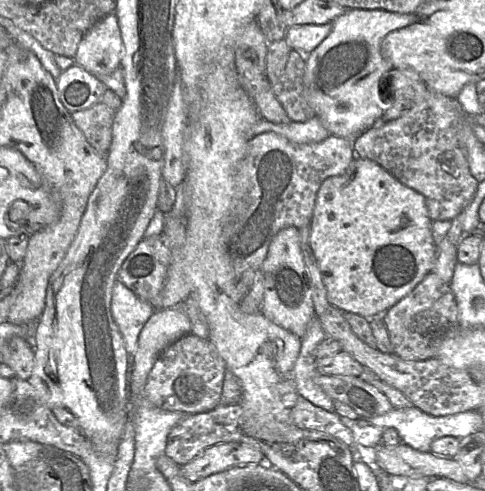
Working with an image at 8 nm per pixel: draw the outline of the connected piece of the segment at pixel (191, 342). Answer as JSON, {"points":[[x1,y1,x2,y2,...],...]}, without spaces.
{"points":[[190,333,172,342,159,355,144,387,144,395,154,407,164,411,208,412,221,402,226,371,226,364,212,342]]}

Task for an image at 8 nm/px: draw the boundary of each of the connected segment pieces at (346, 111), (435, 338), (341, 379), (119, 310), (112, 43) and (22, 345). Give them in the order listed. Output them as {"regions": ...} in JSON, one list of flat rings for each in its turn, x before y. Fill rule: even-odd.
{"regions":[[[348,9,332,23,330,34,305,60,303,76,304,96,315,111,315,116,333,136,351,139,376,122,388,107,382,78,393,67,381,53,381,43,387,34,420,20,415,13,400,14,382,9]],[[429,272,414,289,392,305,381,318,396,356,410,361,437,358,440,341,458,327,458,308,450,284]],[[317,372,313,380,333,401,349,405,360,418,374,418,393,409,381,391,359,376,332,376]],[[116,280,112,290,111,313,129,355,136,353,139,335,154,312,149,302,141,300]],[[116,13,97,21,80,41,74,62,98,79,120,67,122,39]],[[15,336,4,346,3,363,15,374,15,378,27,380,34,368,34,349,27,340]]]}

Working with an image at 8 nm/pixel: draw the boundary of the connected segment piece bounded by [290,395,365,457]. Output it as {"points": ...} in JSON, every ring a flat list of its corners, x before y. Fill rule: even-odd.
{"points":[[300,396,295,405,290,408,291,420,300,429,316,430,329,434,354,451,355,457,363,457,364,451,354,443,352,432,333,411,326,411,313,405]]}

